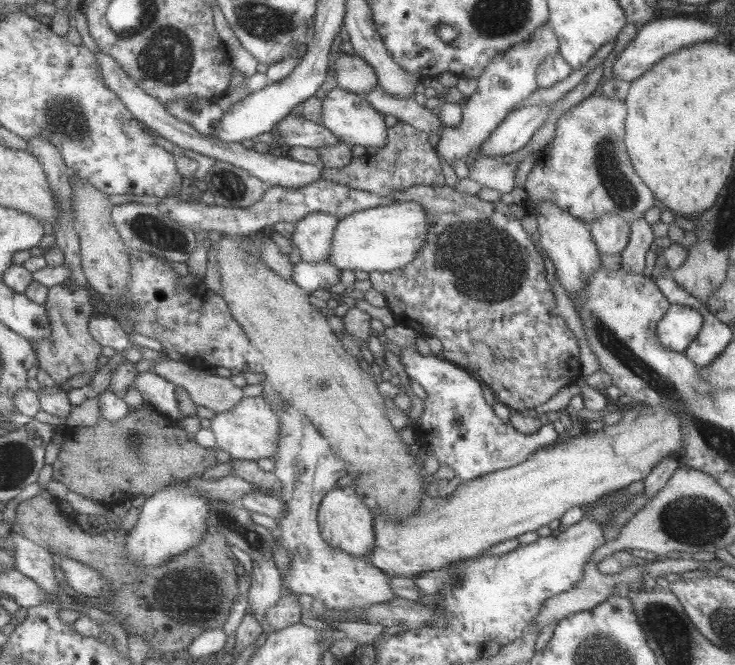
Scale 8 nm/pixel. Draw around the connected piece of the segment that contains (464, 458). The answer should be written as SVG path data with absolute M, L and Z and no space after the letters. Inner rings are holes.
M409 345L400 348L398 357L409 380L420 384L426 394L422 400L423 412L412 426L409 439L415 446L421 445L431 451L439 466L446 466L448 472L454 474L449 480L434 480L428 485L426 494L433 498L445 498L462 482L515 466L533 454L536 448L549 446L561 438L551 423L541 425L534 433L523 434L508 422L502 422L483 399L481 386L471 373L441 356L423 356L415 345Z

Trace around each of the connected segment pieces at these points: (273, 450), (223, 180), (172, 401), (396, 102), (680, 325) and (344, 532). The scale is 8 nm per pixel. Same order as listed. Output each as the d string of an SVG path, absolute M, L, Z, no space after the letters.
M245 397L233 410L217 413L212 418L211 430L215 434L217 447L229 451L235 459L257 461L274 458L279 452L282 437L282 422L279 414L265 402L265 398Z
M216 161L204 180L217 205L243 209L260 202L271 188L269 182L259 180L249 171L222 161Z
M148 370L135 376L132 386L141 392L143 400L159 413L175 420L183 418L179 412L179 400L175 396L175 383L167 380L155 370Z
M378 86L371 94L368 94L368 99L383 116L391 114L397 118L397 121L401 120L416 130L437 133L440 129L439 118L435 117L431 110L417 104L413 95L407 98L395 98L390 94L385 94Z
M671 302L657 322L655 334L663 348L683 353L697 336L702 322L702 316L693 307L682 302Z
M354 483L348 487L335 488L326 494L319 511L322 537L335 548L363 559L369 558L376 547L375 515L370 506L361 499Z

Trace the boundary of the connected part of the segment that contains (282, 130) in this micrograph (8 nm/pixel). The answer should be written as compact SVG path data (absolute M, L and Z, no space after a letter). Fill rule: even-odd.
M298 110L283 118L274 133L279 136L281 143L289 147L305 146L319 150L323 146L339 145L343 142L323 124L307 120Z

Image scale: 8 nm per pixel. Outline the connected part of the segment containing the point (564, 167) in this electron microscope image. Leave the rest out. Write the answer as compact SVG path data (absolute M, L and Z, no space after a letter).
M599 91L568 108L557 119L556 135L539 153L525 180L527 213L533 213L531 205L547 201L587 225L603 213L617 214L631 224L653 207L653 194L633 171L626 152L625 117L624 100Z

